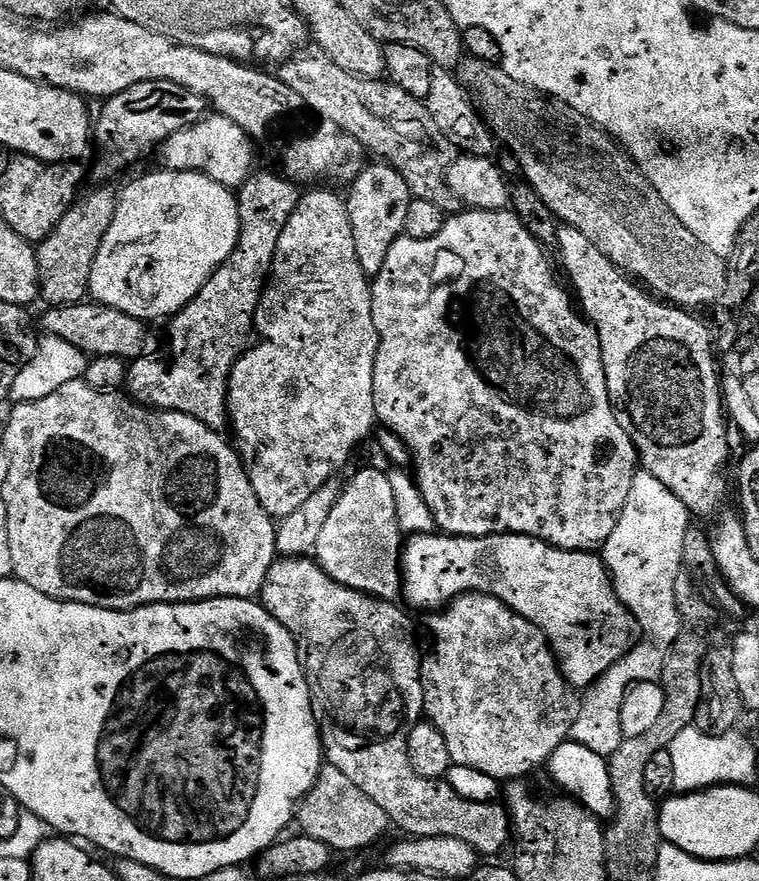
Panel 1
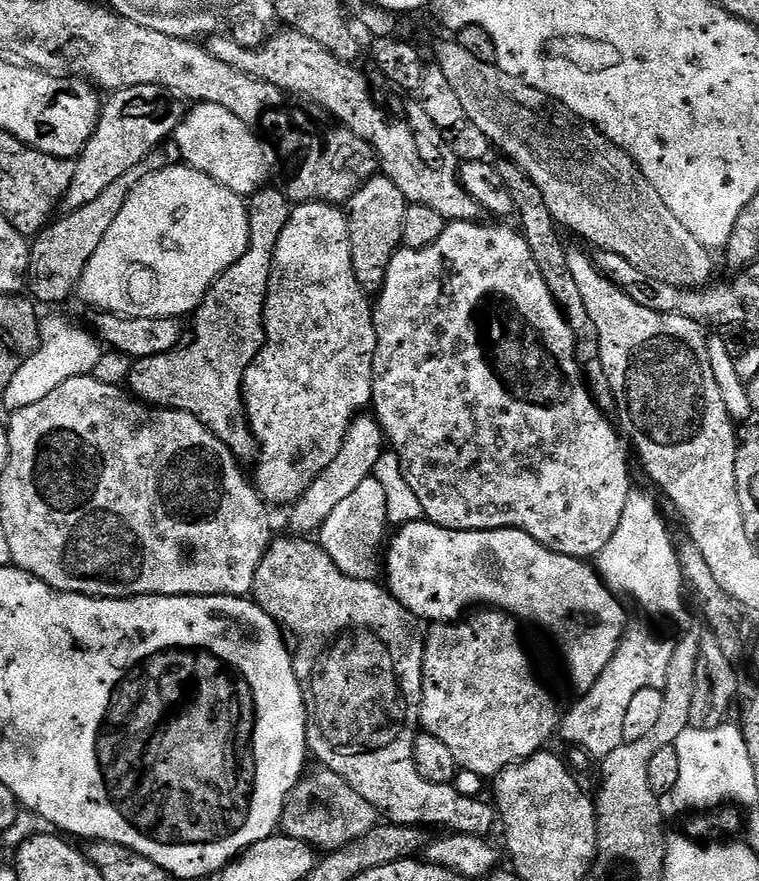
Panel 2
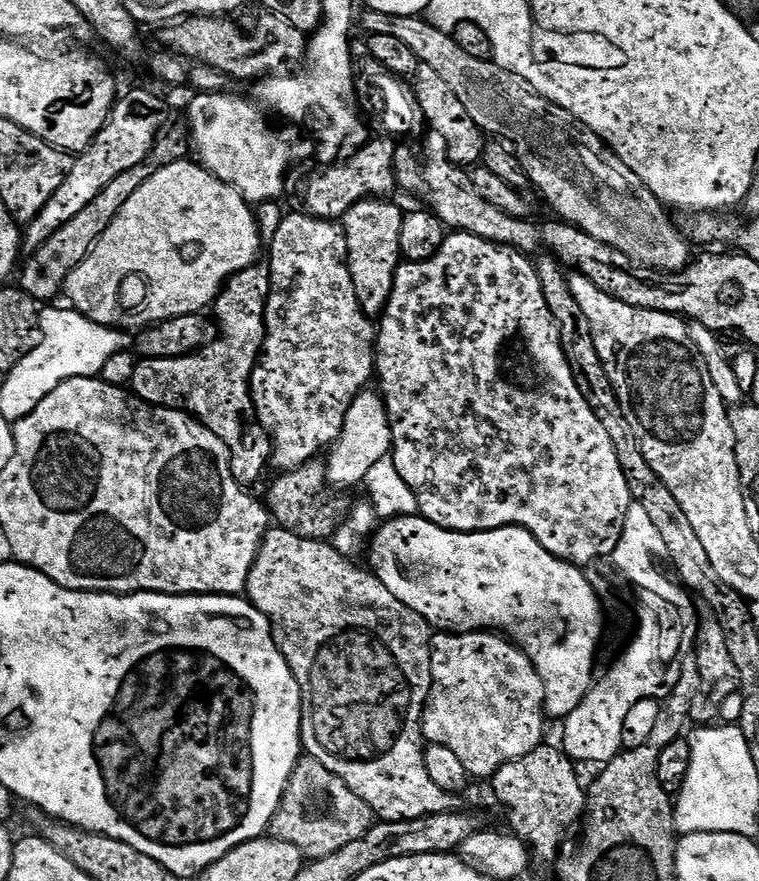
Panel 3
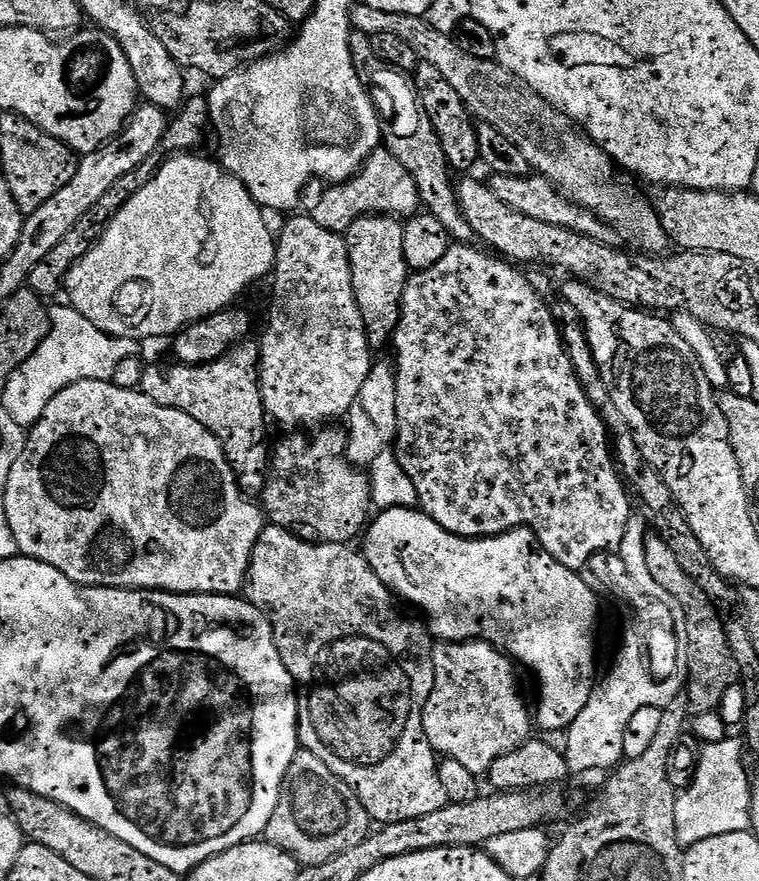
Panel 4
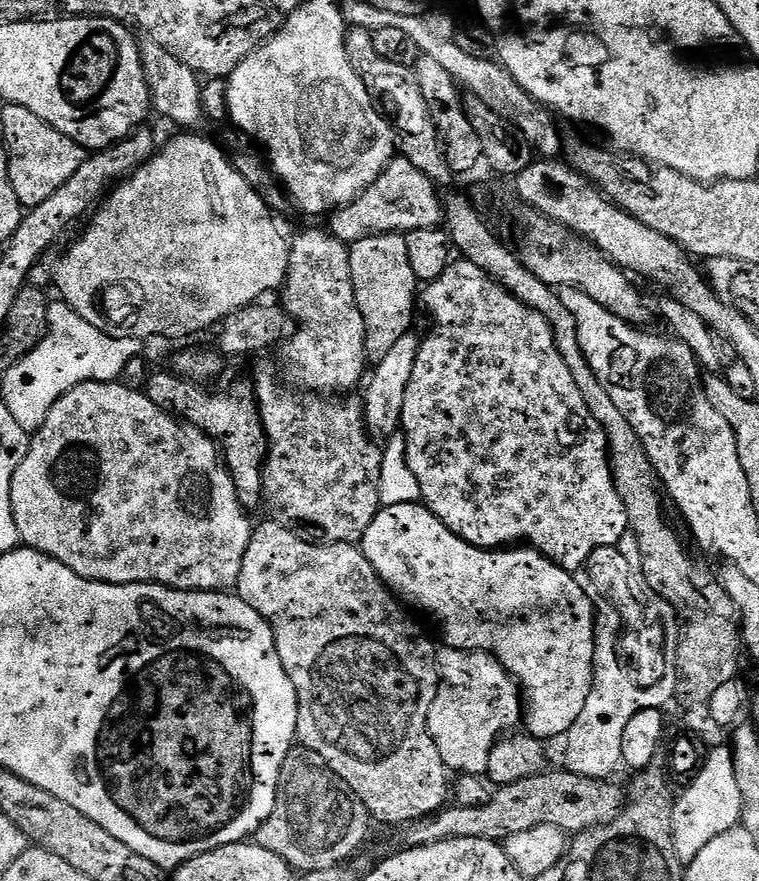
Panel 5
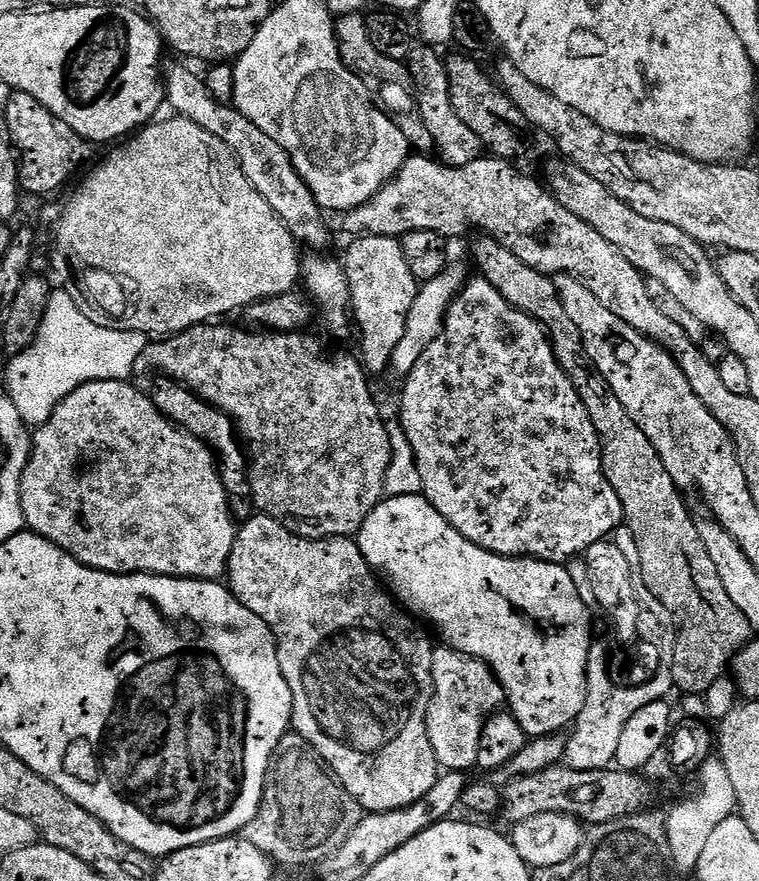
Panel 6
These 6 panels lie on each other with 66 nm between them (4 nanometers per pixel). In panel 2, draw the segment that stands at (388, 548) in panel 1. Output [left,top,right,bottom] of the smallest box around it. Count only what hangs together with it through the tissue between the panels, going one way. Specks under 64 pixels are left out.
[318,478,389,580]

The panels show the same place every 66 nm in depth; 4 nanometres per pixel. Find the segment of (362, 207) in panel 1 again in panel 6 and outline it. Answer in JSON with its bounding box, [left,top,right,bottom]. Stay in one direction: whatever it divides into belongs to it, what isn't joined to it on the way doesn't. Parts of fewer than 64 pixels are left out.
[342,236,418,372]

